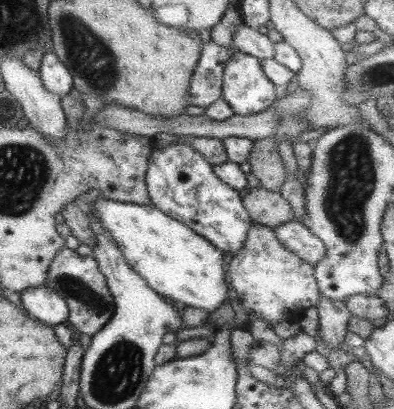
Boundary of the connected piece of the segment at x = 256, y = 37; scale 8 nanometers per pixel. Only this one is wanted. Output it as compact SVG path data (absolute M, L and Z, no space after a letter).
M242 23L234 27L232 48L260 61L272 58L272 42L268 40L268 37L260 34L257 28L248 27Z

